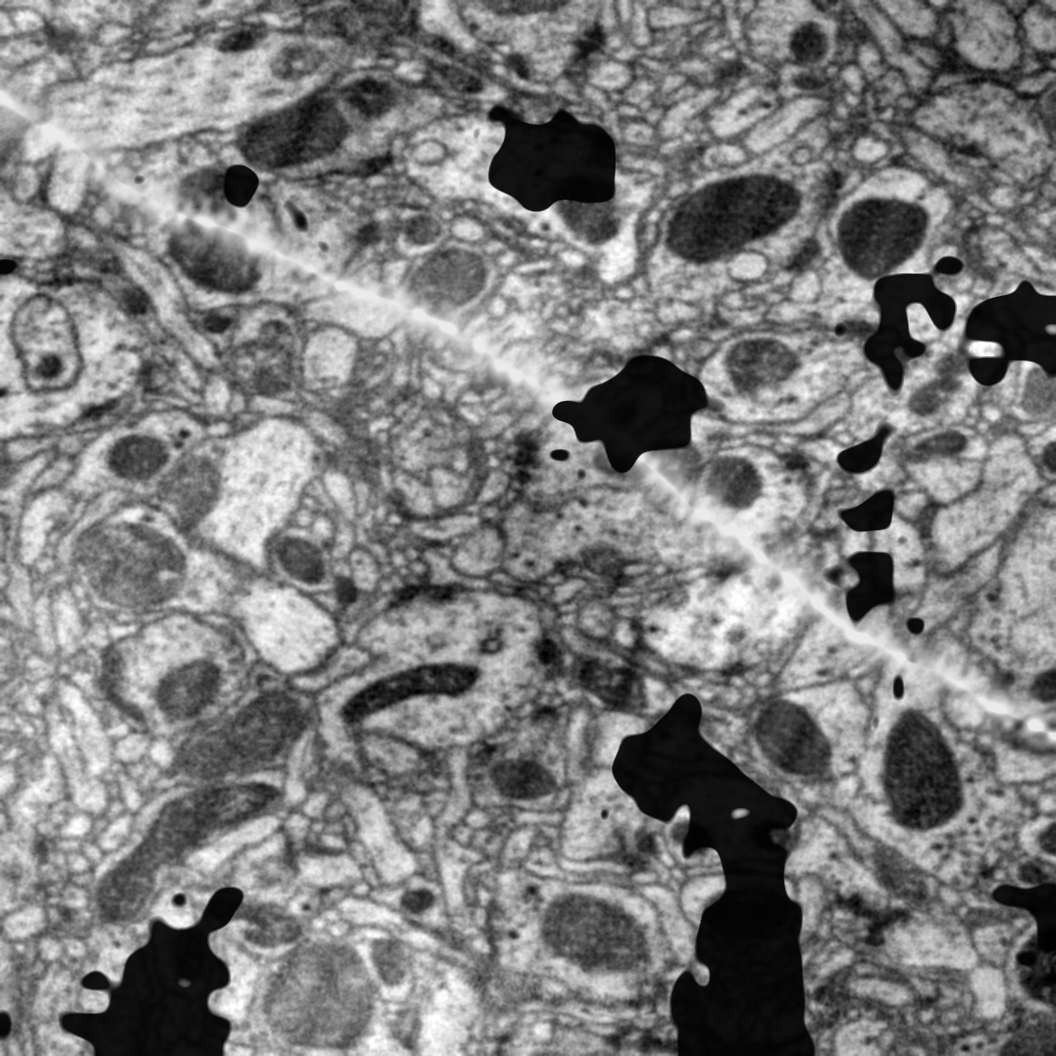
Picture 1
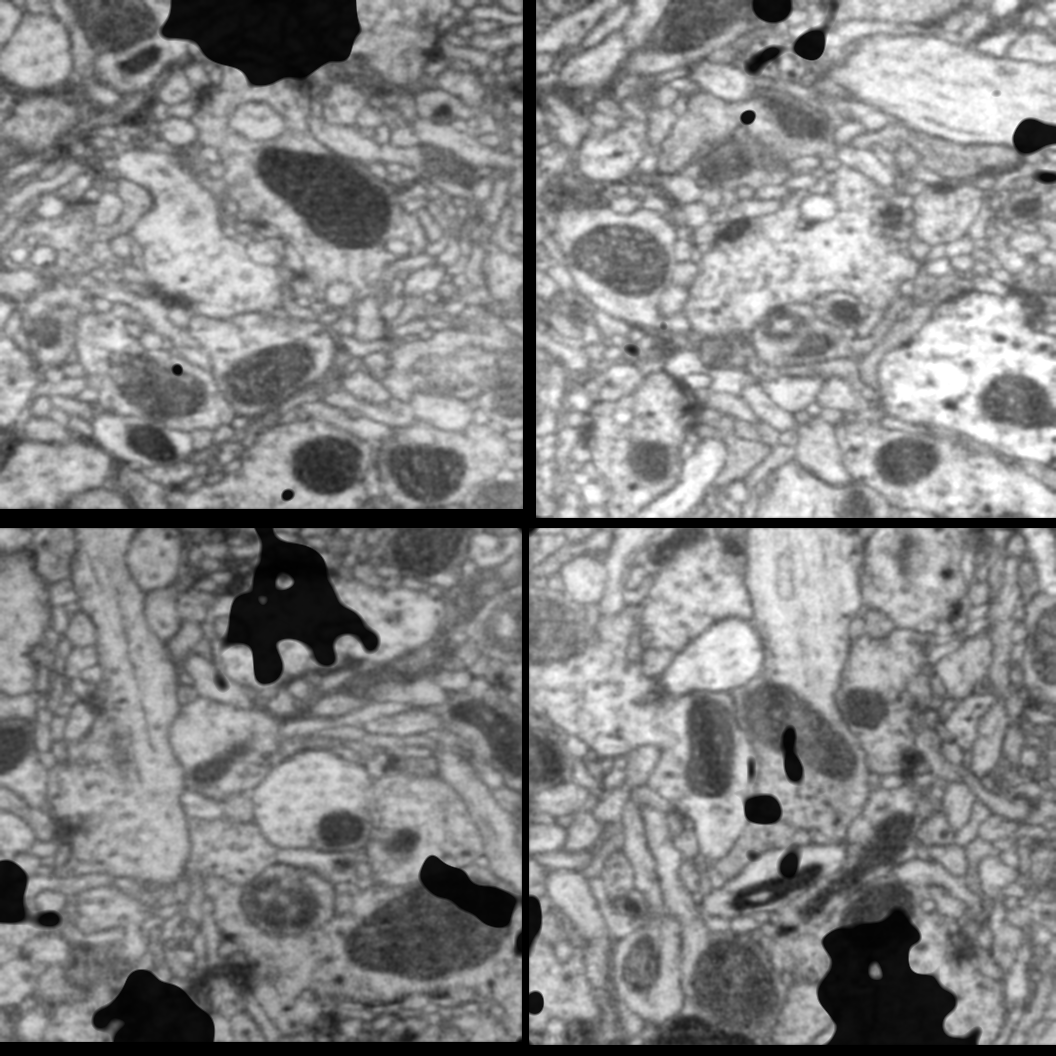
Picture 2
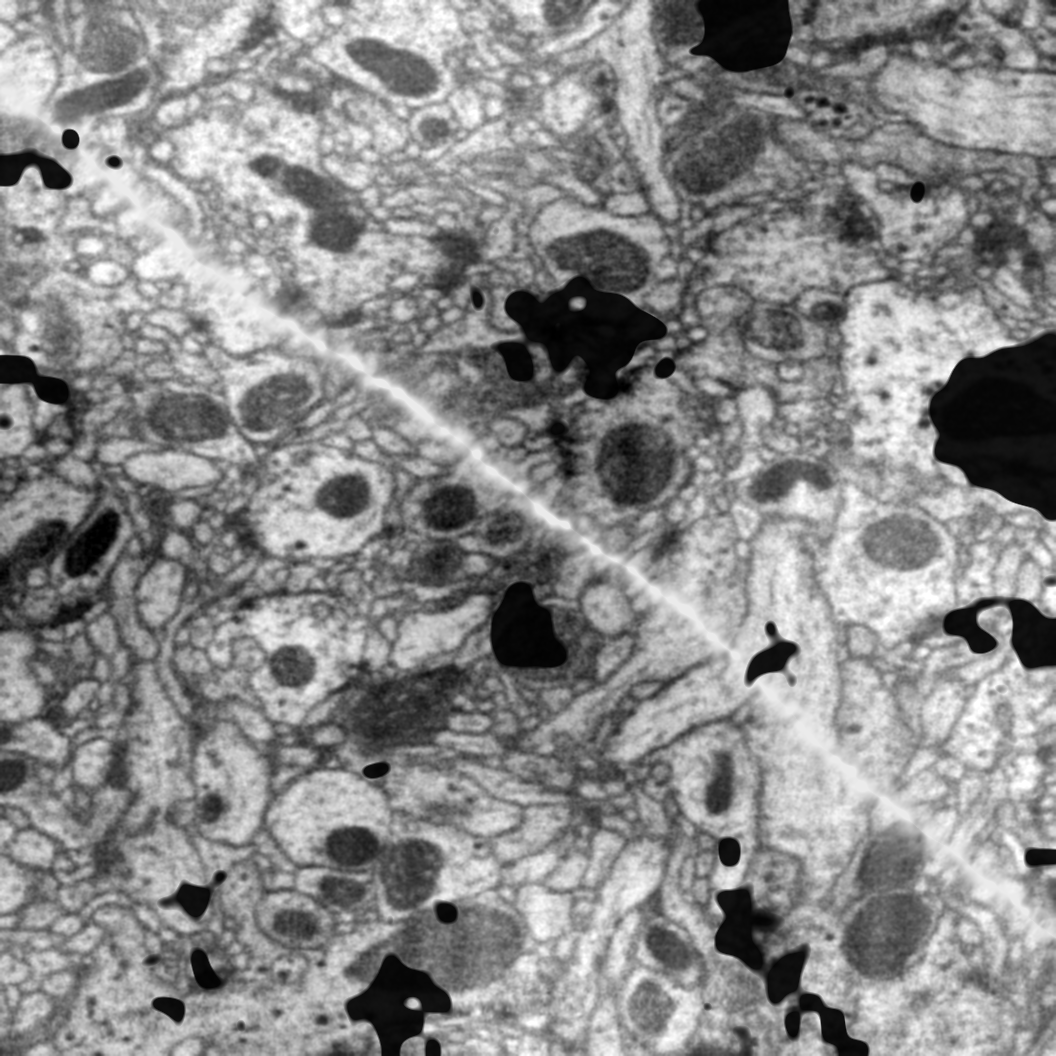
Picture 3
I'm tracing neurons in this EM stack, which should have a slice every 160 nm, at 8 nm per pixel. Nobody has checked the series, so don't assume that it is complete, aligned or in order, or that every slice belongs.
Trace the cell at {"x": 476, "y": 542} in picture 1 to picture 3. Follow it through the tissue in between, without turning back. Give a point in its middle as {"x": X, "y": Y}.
{"x": 606, "y": 608}

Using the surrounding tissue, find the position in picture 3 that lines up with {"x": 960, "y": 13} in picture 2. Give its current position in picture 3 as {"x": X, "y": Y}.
{"x": 943, "y": 16}

